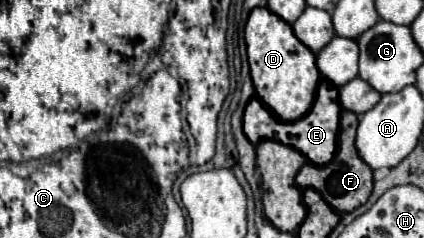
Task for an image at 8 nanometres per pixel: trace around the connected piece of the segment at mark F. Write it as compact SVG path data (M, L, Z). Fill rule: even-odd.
M353 111L341 113L341 133L339 133L339 149L331 163L325 167L313 167L313 163L305 163L301 171L297 173L297 185L301 189L315 189L323 195L323 199L339 213L349 213L355 207L363 205L373 189L373 171L359 159L359 153L355 151L355 131L359 125L359 117Z

